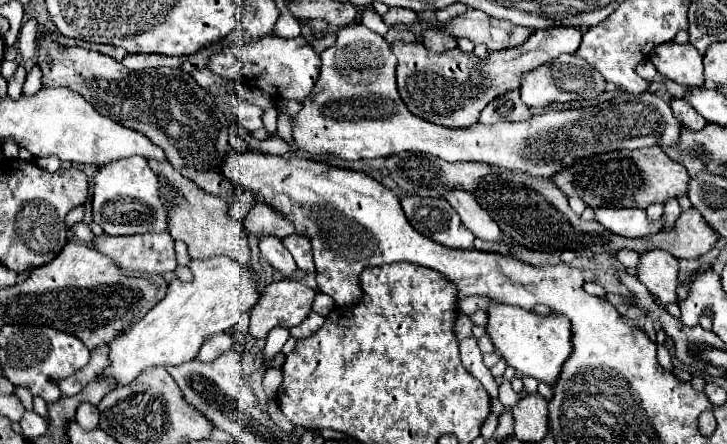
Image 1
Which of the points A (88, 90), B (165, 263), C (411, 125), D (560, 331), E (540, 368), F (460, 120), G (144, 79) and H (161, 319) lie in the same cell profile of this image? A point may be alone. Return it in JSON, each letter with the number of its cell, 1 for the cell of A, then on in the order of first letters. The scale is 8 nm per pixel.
{"A":1,"B":2,"C":3,"D":4,"E":4,"F":5,"G":1,"H":6}

